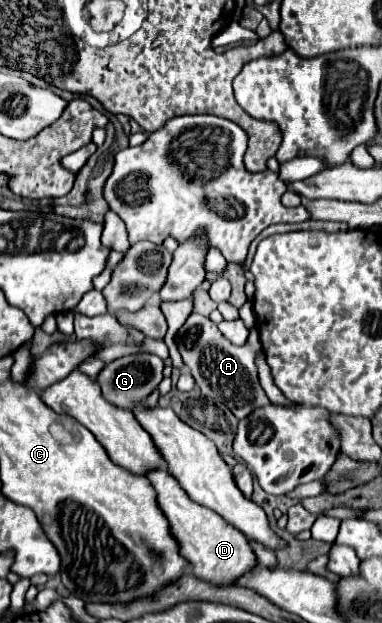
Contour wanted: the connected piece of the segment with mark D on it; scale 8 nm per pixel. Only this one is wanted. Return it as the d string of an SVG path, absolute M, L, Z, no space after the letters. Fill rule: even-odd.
M164 468L148 470L144 476L154 486L158 508L168 518L170 532L180 546L180 556L190 562L194 576L212 584L234 584L238 576L242 576L248 568L254 566L256 556L252 554L252 548L240 530L228 524L214 510L190 500L190 496L180 488L178 480L174 480Z

